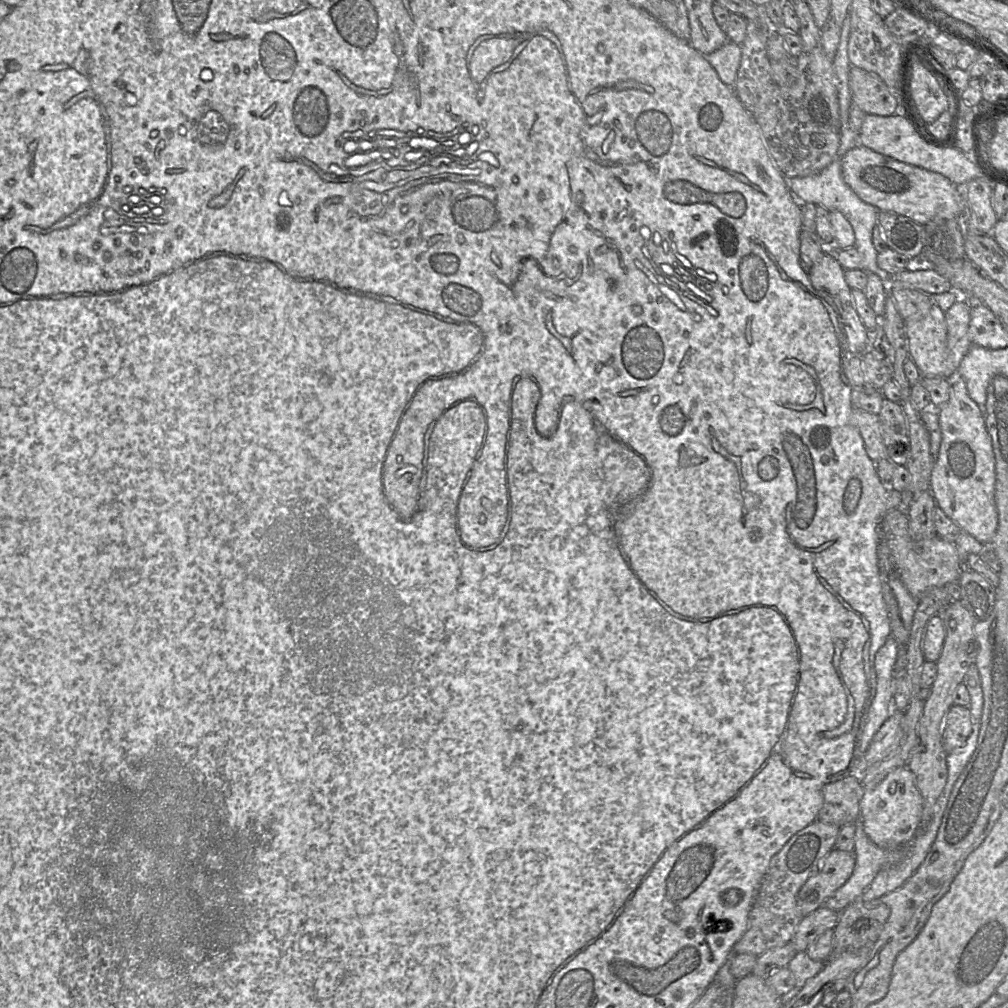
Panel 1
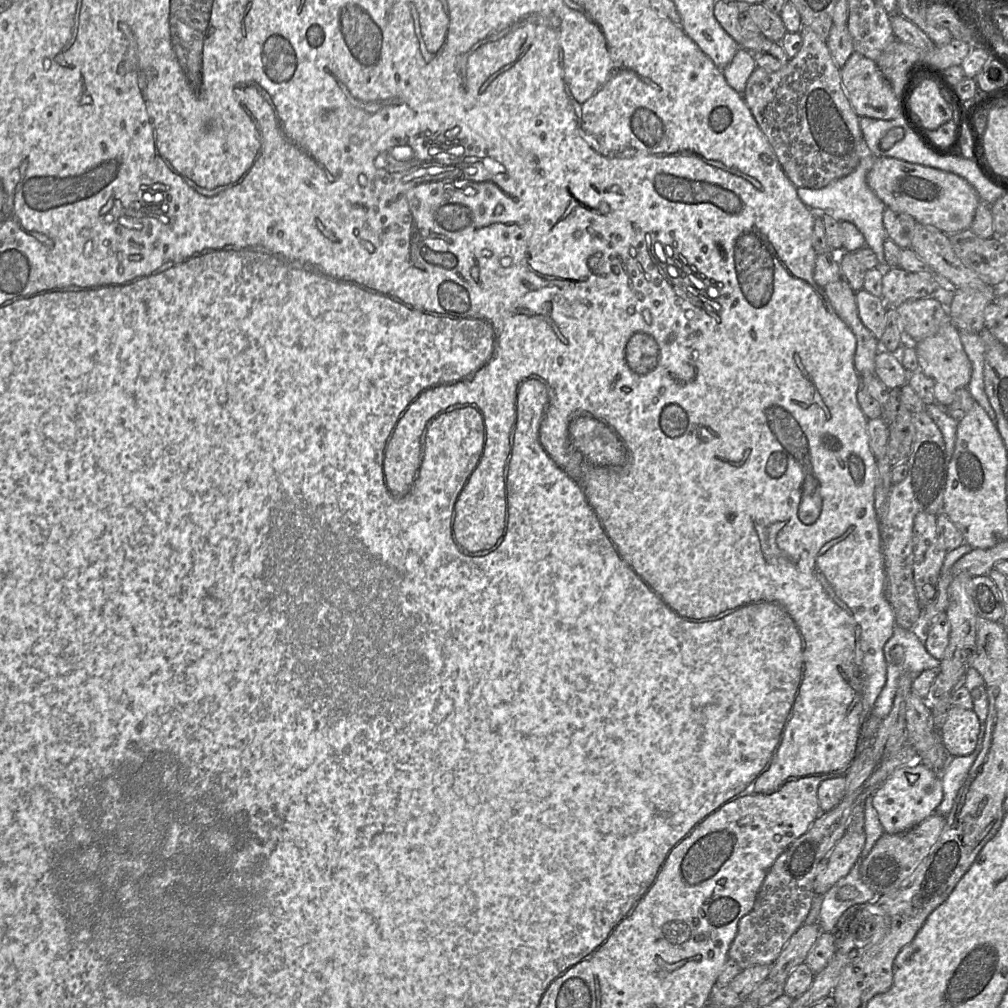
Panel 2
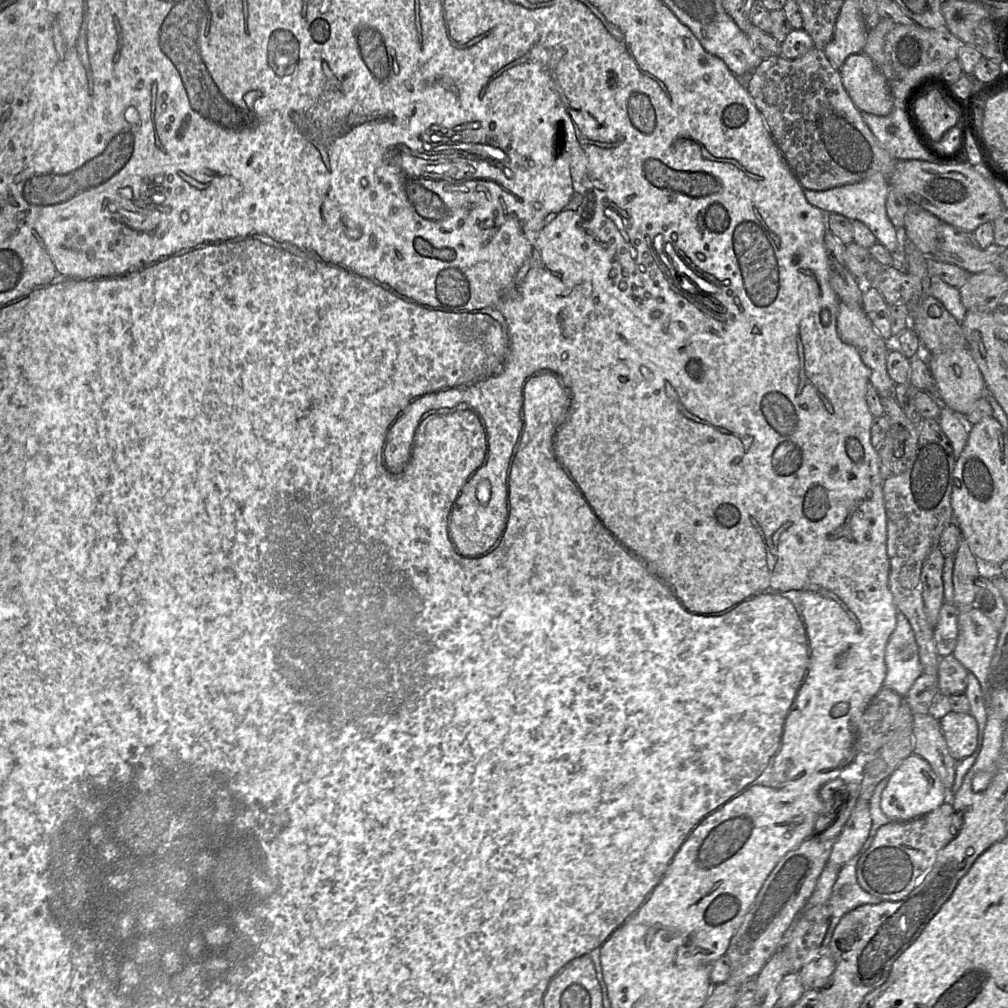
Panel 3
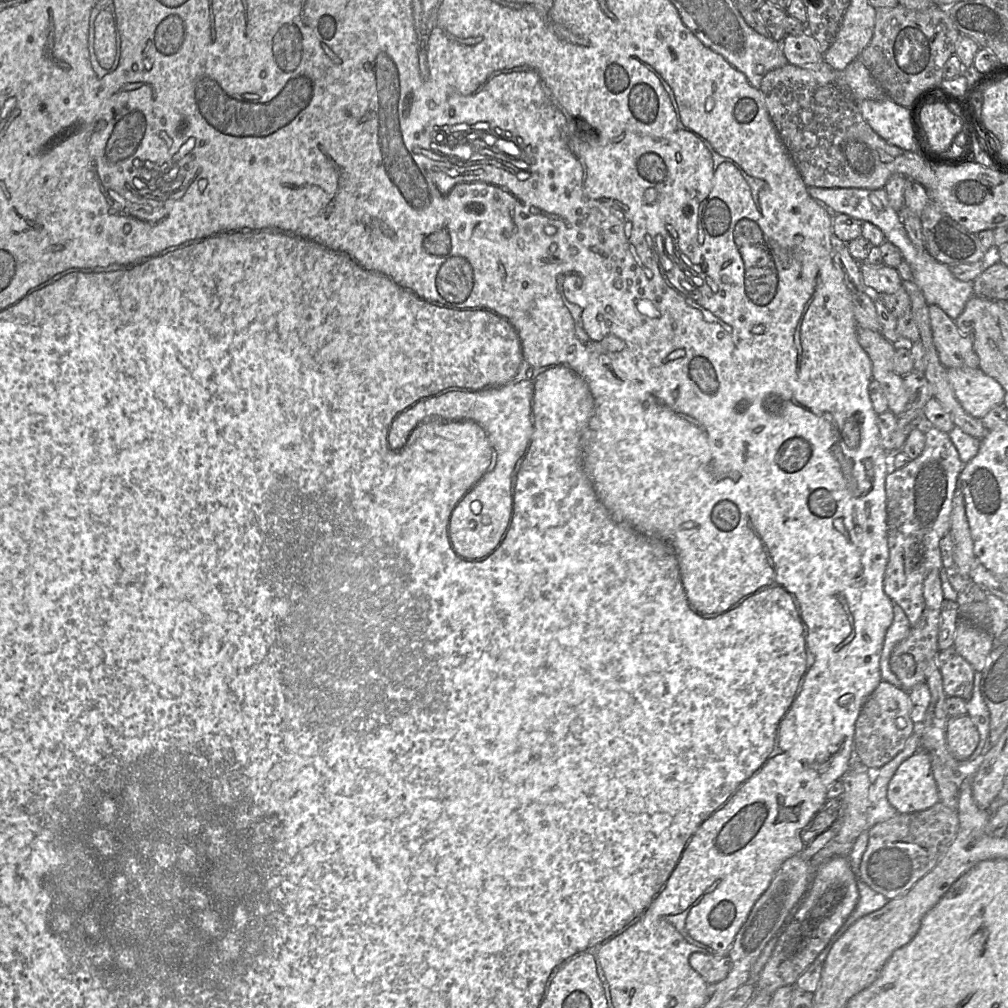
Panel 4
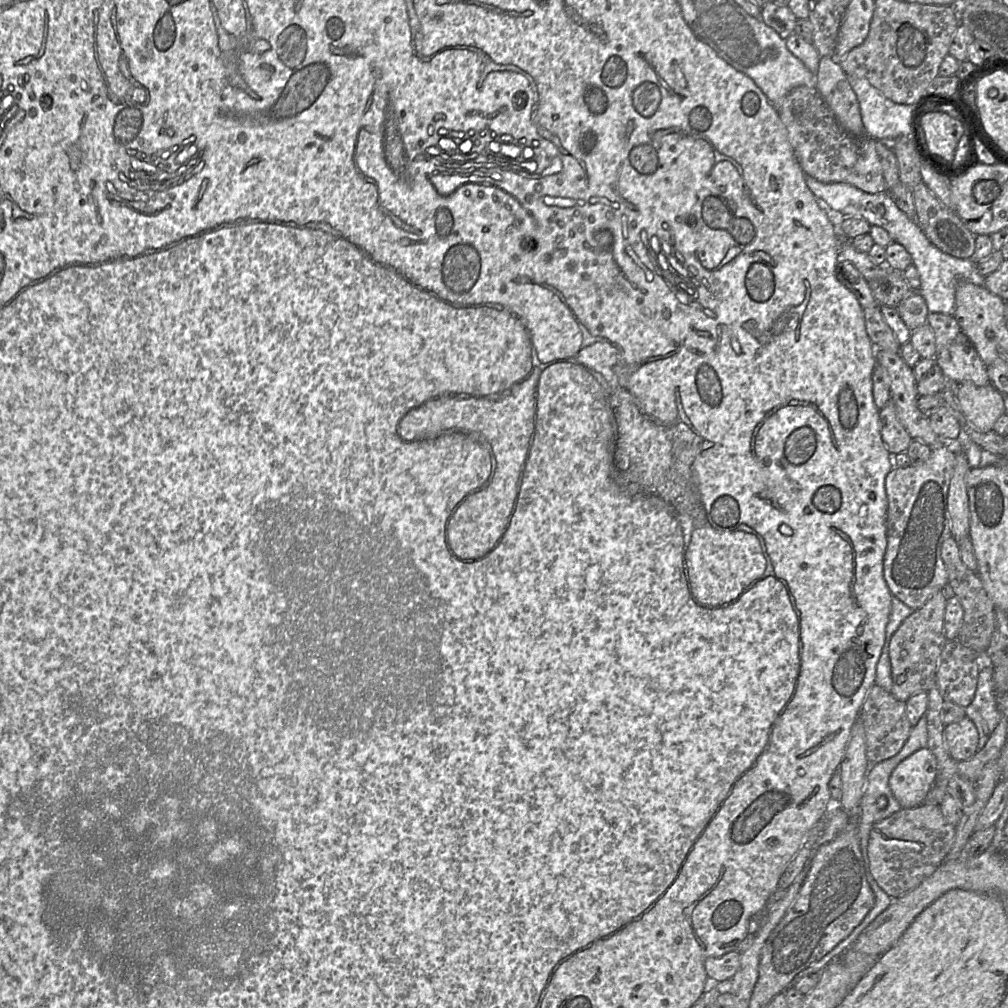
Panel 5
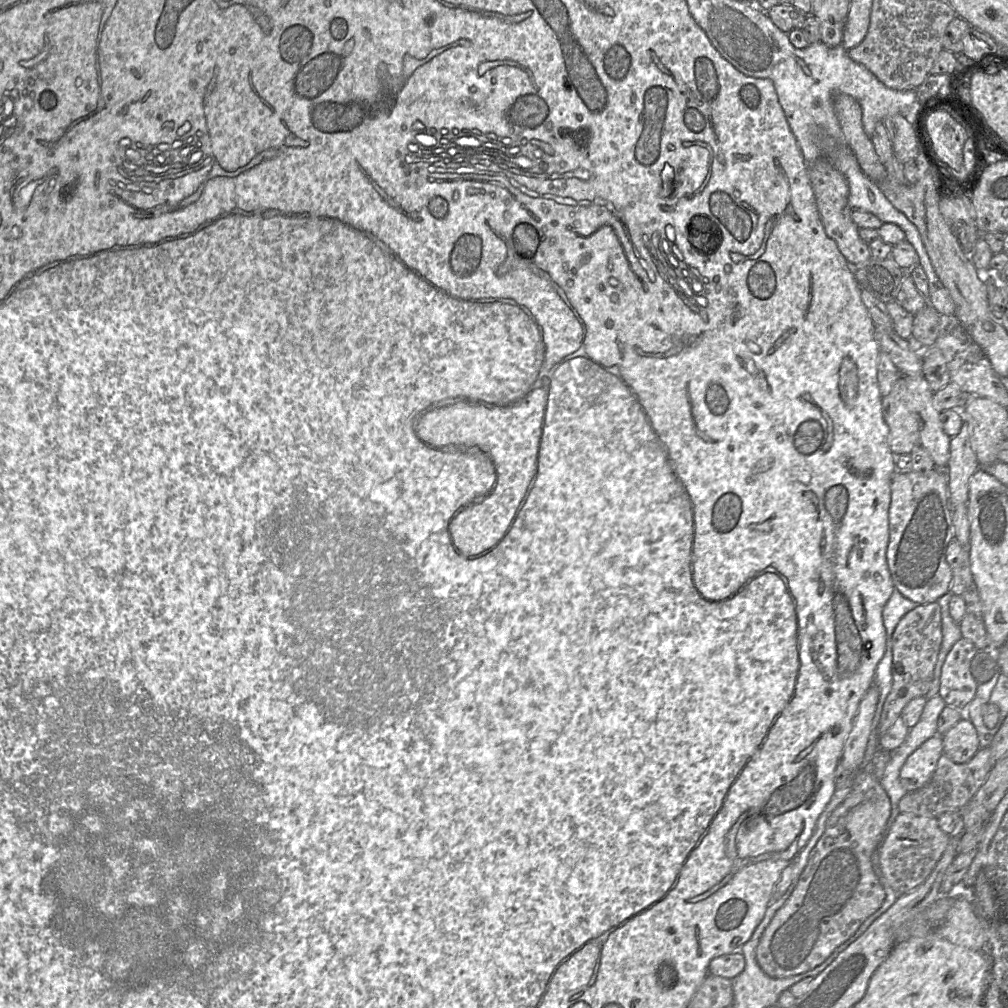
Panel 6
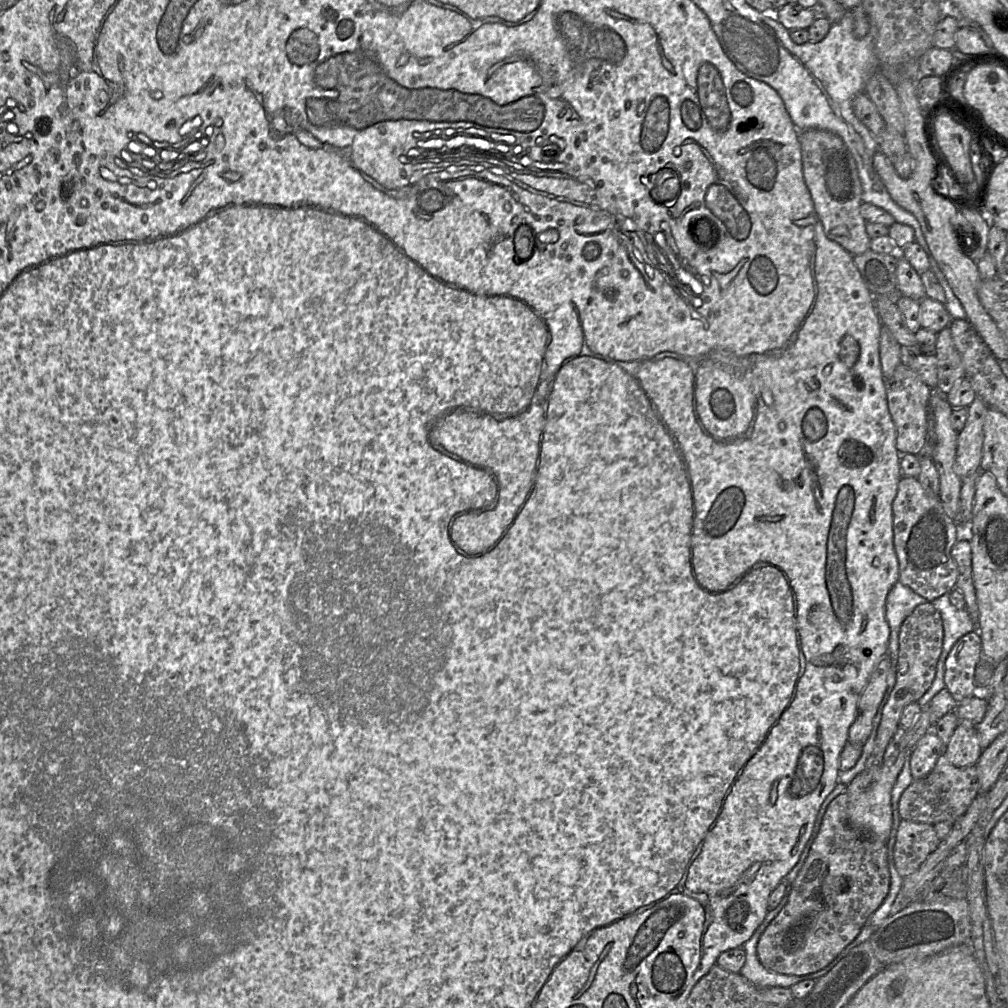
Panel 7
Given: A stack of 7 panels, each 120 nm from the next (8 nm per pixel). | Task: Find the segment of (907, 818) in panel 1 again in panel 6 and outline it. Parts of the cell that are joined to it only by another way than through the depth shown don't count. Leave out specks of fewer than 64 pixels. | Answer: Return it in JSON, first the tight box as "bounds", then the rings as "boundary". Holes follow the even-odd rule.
{"bounds":[900,735,943,791],"boundary":[[[934,735],[910,754],[900,770],[900,782],[908,791],[926,785],[932,778],[943,754],[942,736]]]}

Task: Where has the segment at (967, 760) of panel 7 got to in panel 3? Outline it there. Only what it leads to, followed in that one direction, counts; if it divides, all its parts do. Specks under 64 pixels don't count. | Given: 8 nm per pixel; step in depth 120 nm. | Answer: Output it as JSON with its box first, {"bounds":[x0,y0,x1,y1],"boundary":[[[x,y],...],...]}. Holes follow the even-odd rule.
{"bounds":[940,709,978,762],"boundary":[[[943,709],[940,726],[950,754],[957,762],[974,753],[978,744],[978,724],[970,713]]]}

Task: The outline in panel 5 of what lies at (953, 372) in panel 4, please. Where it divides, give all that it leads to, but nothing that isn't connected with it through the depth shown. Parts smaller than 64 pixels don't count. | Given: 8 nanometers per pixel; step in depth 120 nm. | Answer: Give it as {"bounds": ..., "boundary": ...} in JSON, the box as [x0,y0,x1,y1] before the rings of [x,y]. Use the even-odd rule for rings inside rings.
{"bounds":[954,382,1005,432],"boundary":[[[972,382],[954,385],[966,423],[980,432],[993,431],[995,422],[1005,413],[1003,394],[991,383],[985,386],[977,386]]]}

